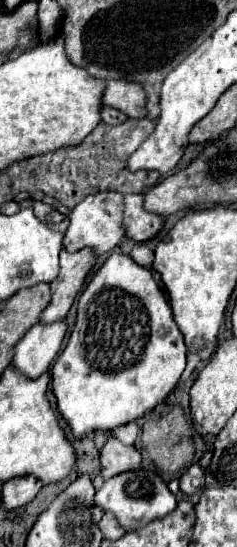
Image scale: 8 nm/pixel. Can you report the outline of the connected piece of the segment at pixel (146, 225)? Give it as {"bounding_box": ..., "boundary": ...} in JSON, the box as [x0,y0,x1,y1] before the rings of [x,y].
{"bounding_box":[124,194,164,242],"boundary":[[[126,194],[124,196],[124,232],[136,242],[150,240],[164,224],[162,216],[150,214],[144,210],[144,194]]]}

